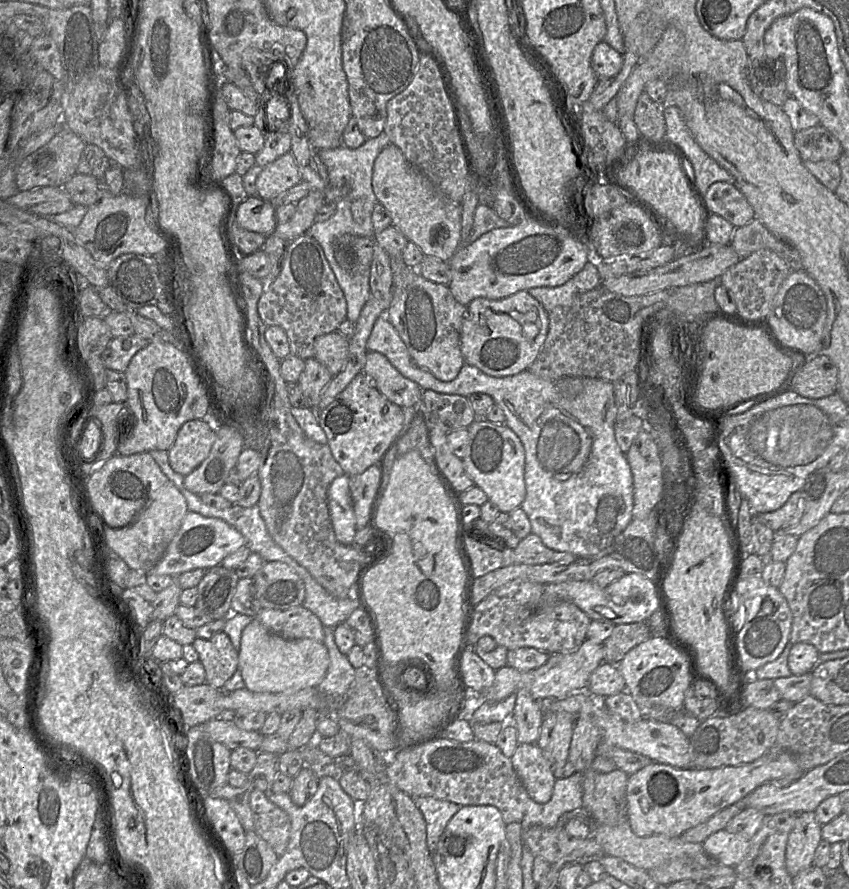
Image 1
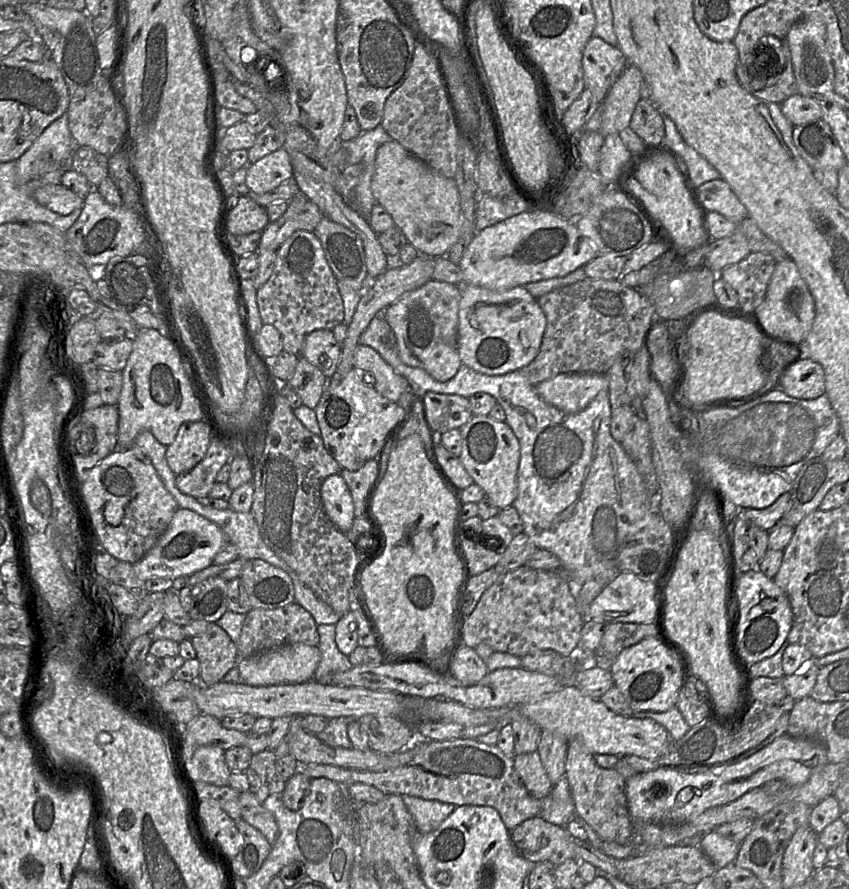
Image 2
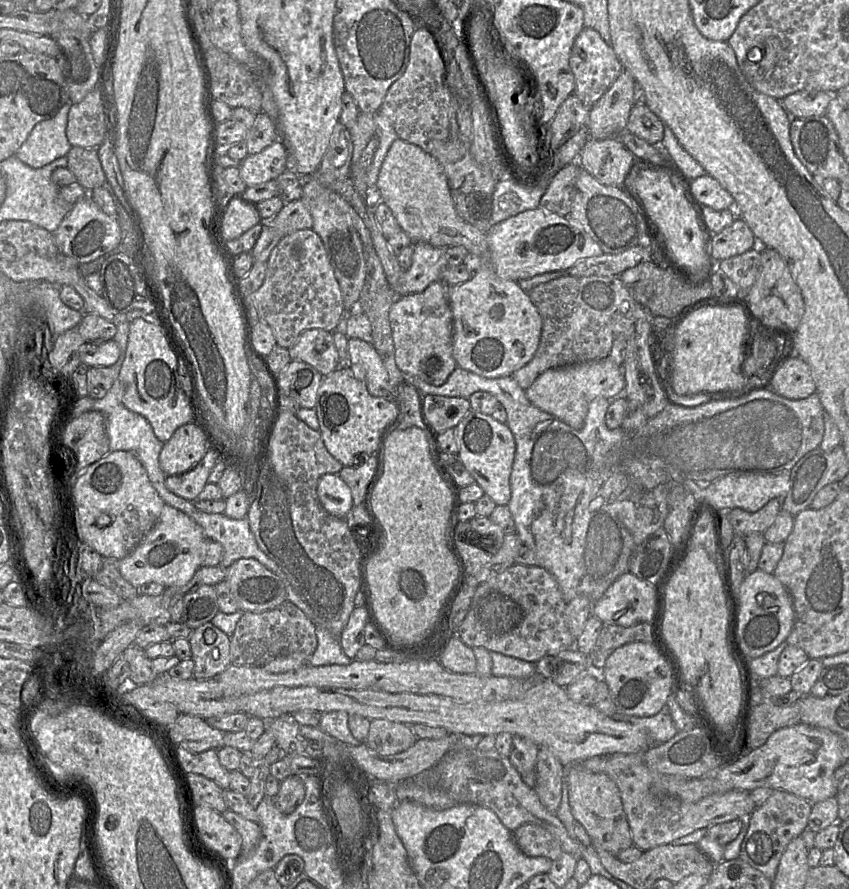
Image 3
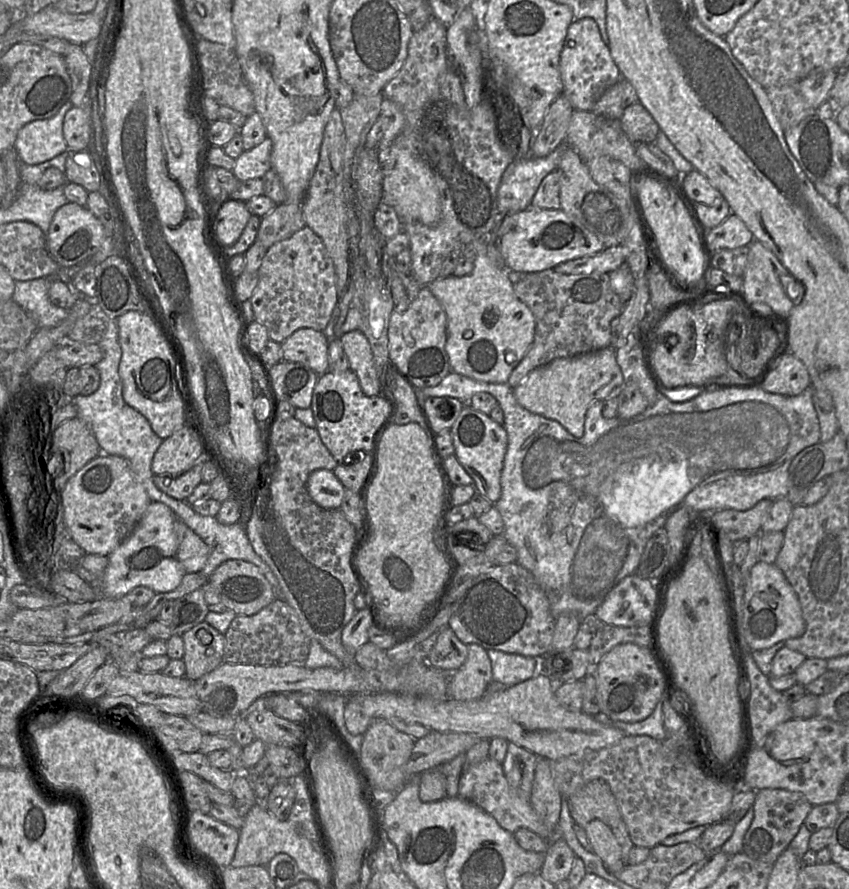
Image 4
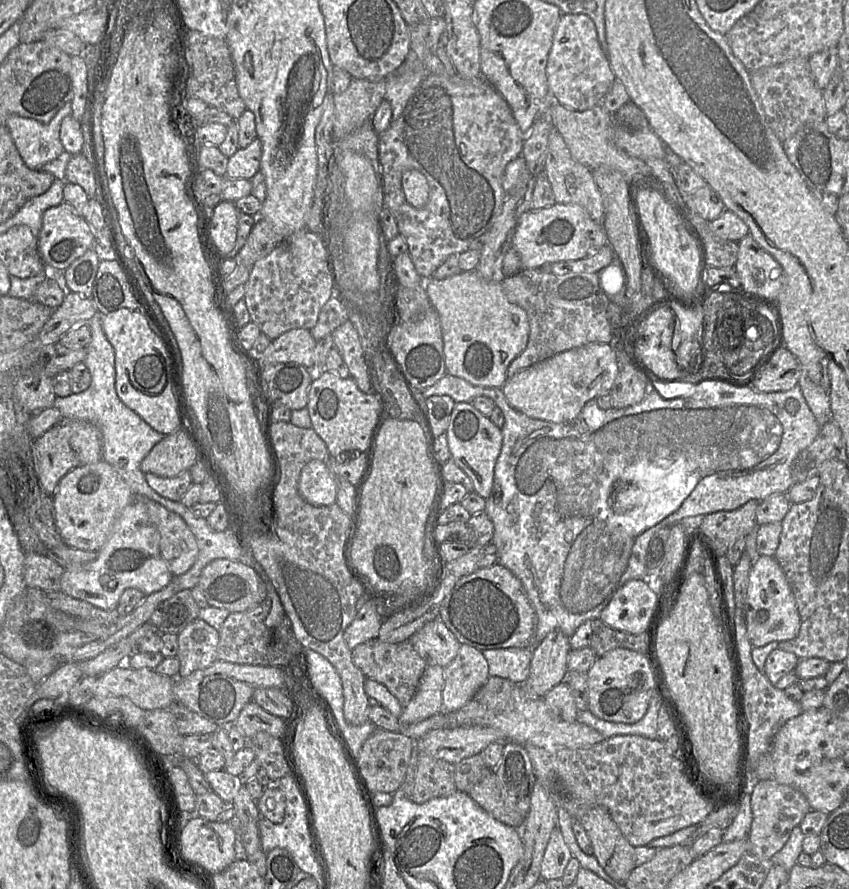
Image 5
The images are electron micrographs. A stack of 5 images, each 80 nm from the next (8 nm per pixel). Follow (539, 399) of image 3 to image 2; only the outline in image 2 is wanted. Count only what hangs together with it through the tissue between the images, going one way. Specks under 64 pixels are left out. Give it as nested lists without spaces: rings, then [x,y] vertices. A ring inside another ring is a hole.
[[[561,373],[535,387],[546,403],[574,414],[585,409],[600,391],[608,391],[609,380],[599,373]]]

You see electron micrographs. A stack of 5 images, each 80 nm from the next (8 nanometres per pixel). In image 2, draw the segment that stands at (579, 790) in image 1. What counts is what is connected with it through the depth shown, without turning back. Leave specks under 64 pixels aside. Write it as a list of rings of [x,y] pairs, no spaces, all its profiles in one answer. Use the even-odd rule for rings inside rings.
[[[565,777],[561,778],[550,793],[541,799],[541,812],[538,817],[563,827],[577,817],[569,783]]]

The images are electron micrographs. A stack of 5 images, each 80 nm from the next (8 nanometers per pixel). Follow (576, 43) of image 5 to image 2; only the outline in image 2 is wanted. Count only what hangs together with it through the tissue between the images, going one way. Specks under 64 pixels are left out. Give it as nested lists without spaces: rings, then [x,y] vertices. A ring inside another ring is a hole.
[[[591,37],[582,56],[585,89],[603,101],[613,83],[628,66],[625,55],[600,37]]]

